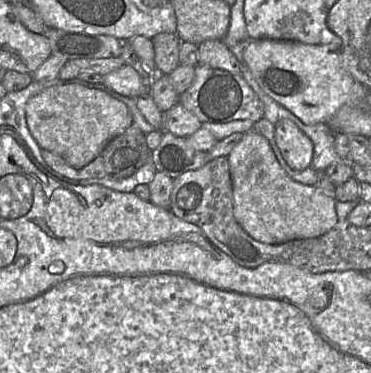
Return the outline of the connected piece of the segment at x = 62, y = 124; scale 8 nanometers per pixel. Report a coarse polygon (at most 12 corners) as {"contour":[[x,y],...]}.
{"contour":[[77,78],[27,101],[40,148],[75,168],[133,124],[121,94]]}

